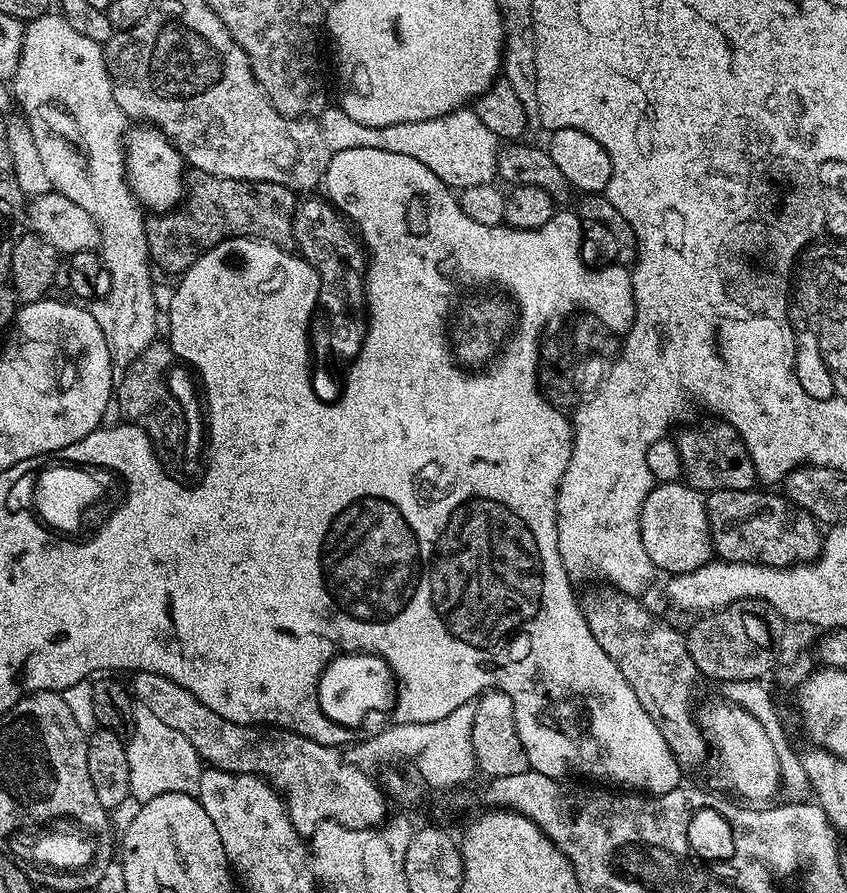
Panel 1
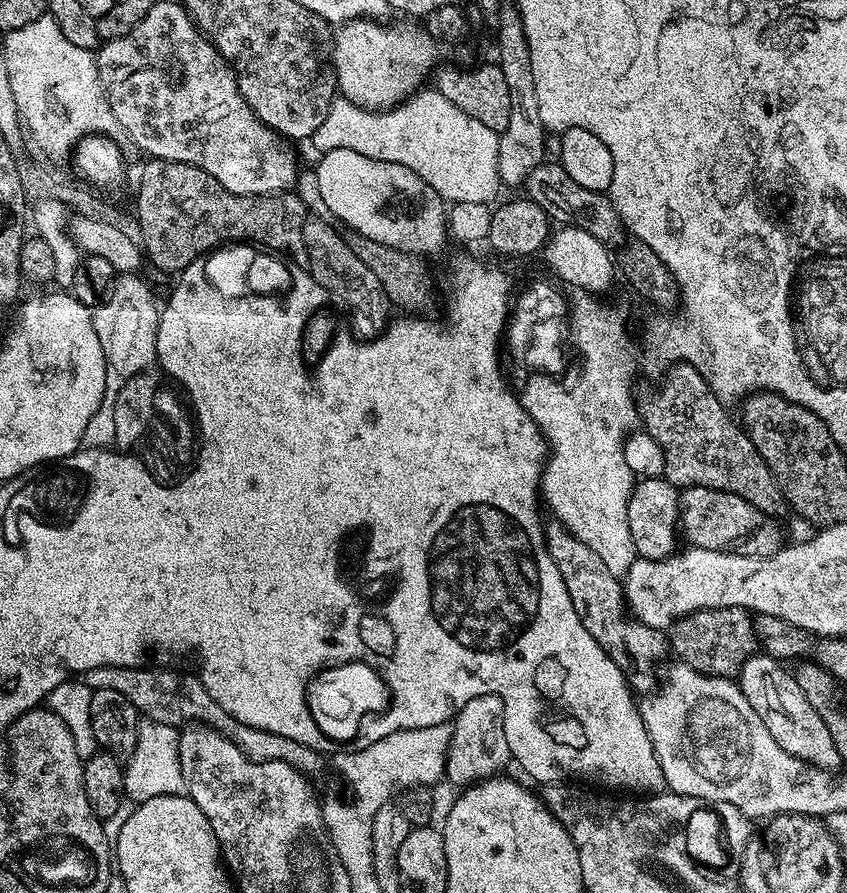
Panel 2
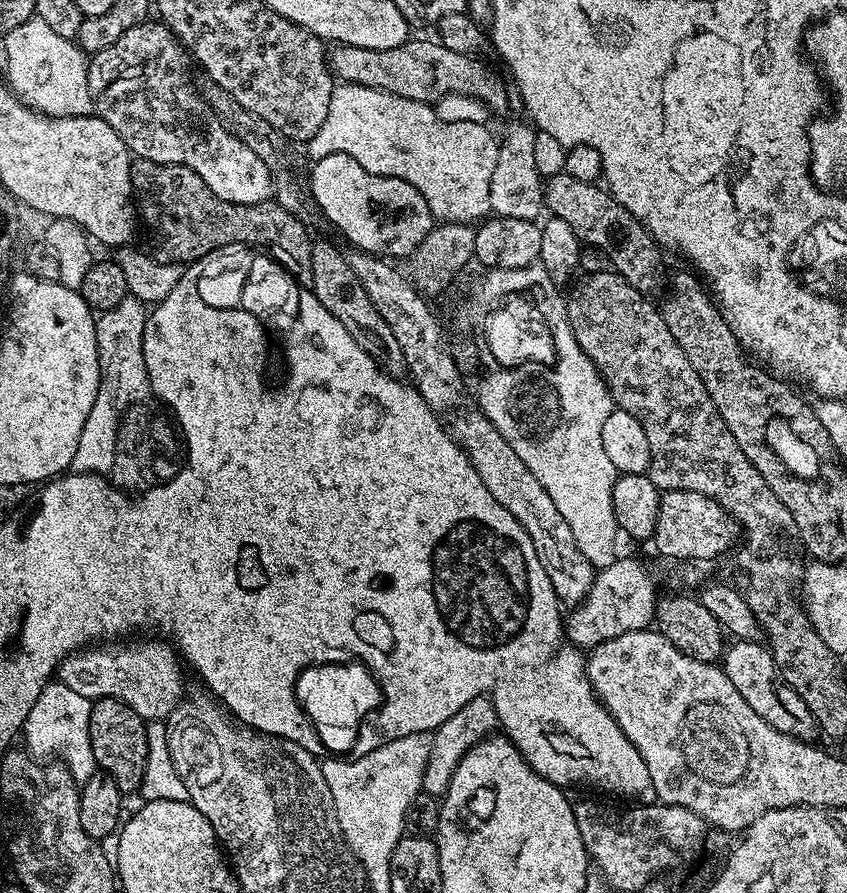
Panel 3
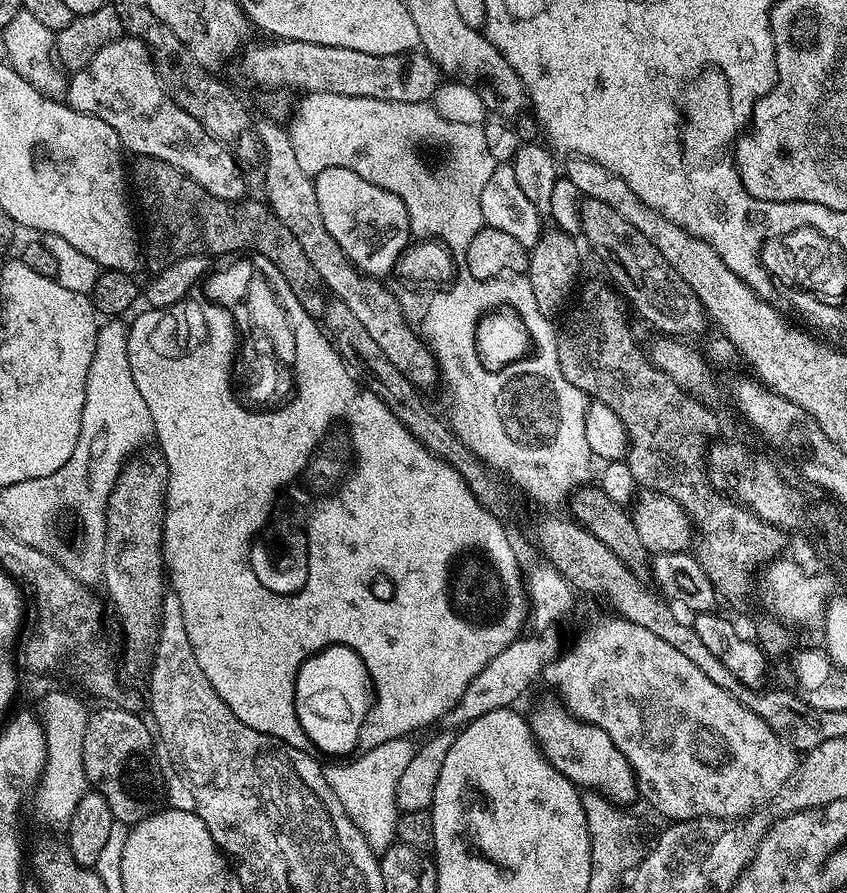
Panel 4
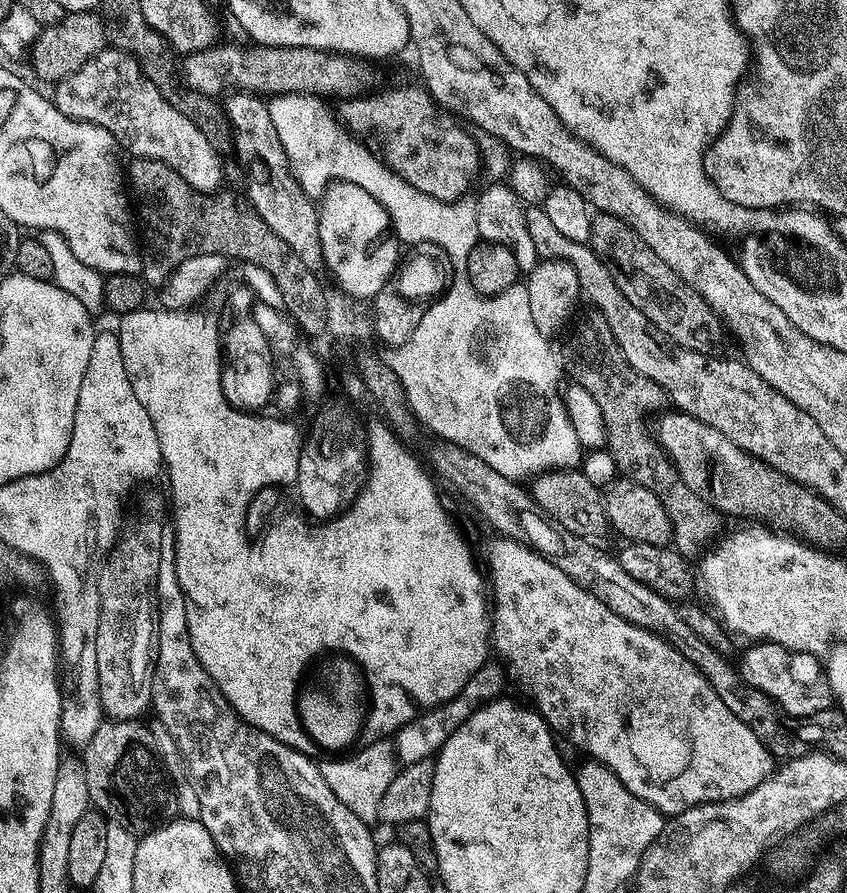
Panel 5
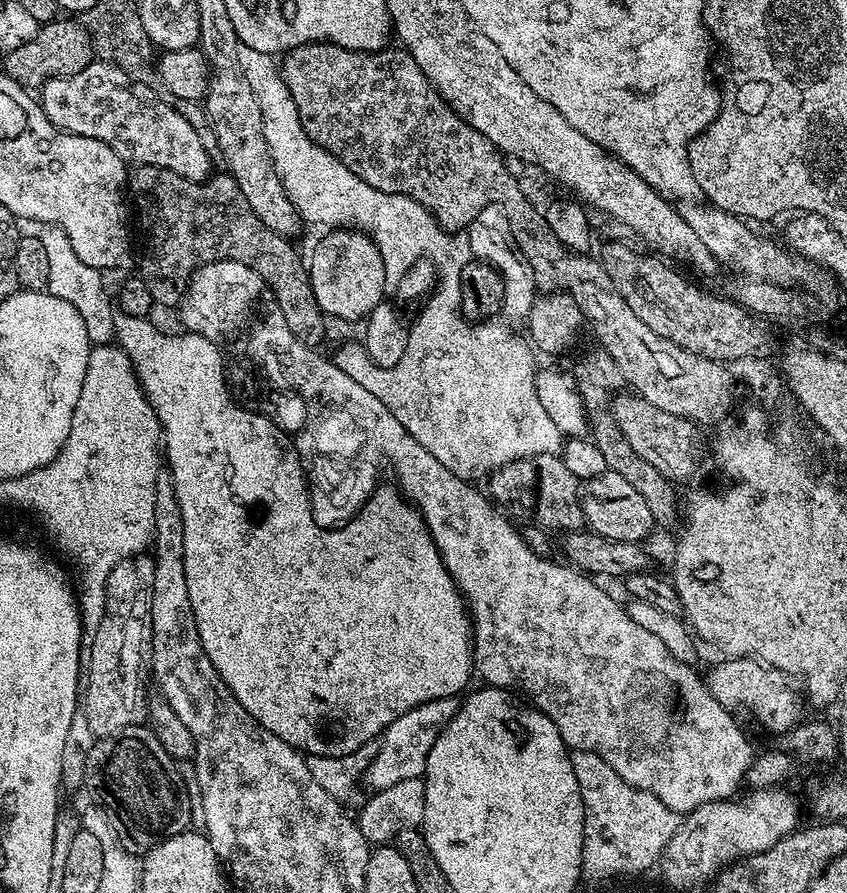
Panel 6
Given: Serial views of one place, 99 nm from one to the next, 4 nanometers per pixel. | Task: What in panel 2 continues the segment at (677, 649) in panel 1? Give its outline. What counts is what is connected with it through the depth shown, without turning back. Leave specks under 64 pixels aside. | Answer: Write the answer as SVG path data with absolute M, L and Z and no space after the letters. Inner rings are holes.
M552 518L544 524L544 545L548 548L550 558L558 566L558 574L562 574L562 582L566 582L566 594L570 602L574 602L574 611L578 613L578 618L582 618L582 626L590 630L592 637L606 650L606 654L613 660L619 668L624 671L624 678L628 681L633 689L639 690L642 694L648 694L657 687L658 669L661 667L660 659L664 655L669 655L670 640L667 635L659 628L651 628L642 623L642 621L633 618L626 611L626 601L624 599L624 585L621 577L610 574L610 569L606 567L606 562L586 546L571 532L566 525L561 524L559 520Z

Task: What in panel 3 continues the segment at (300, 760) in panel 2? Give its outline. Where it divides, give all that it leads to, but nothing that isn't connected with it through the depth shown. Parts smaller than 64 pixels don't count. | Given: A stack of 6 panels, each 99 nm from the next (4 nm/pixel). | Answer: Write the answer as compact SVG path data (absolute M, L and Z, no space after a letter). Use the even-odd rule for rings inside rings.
M163 639L160 640L140 640L137 644L112 642L109 643L112 644L109 648L100 648L104 646L82 648L61 662L58 669L59 683L70 686L70 690L75 690L78 694L82 694L82 698L93 702L102 698L114 698L118 702L130 706L130 710L134 710L134 714L138 714L145 722L149 720L167 721L168 715L184 699L186 689L184 689L184 678L180 674L176 662L176 660L178 661L177 653Z

